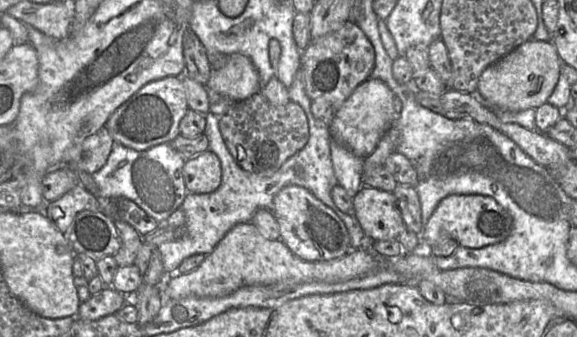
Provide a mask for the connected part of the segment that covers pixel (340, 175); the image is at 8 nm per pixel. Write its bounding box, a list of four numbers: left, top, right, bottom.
[330,140,363,197]

